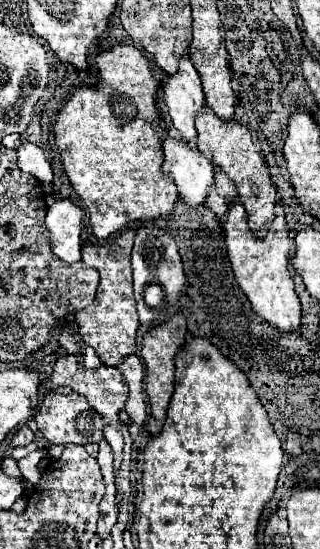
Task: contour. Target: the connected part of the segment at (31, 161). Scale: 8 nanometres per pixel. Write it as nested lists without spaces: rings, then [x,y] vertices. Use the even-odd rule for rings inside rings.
[[[22,142],[22,146],[18,148],[18,166],[24,172],[36,176],[42,184],[50,184],[52,182],[50,162],[48,162],[44,150],[34,142]]]

